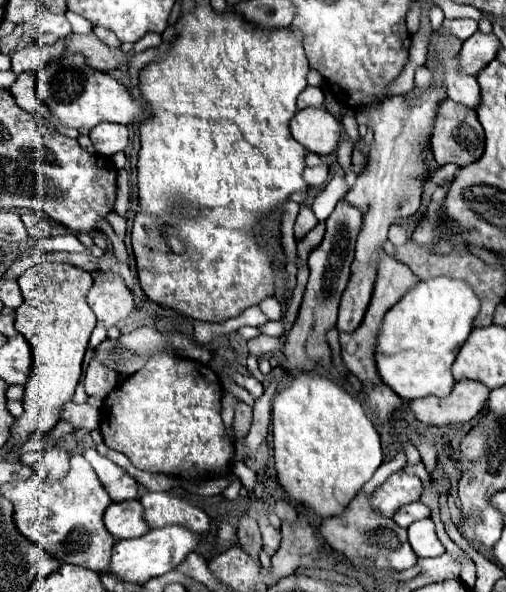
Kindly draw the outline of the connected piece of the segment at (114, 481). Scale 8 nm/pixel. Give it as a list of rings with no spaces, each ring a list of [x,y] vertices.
[[[87,448],[83,456],[93,466],[95,474],[107,488],[107,494],[113,498],[113,502],[125,502],[137,498],[137,482],[127,474],[127,470],[101,456],[95,448]]]

